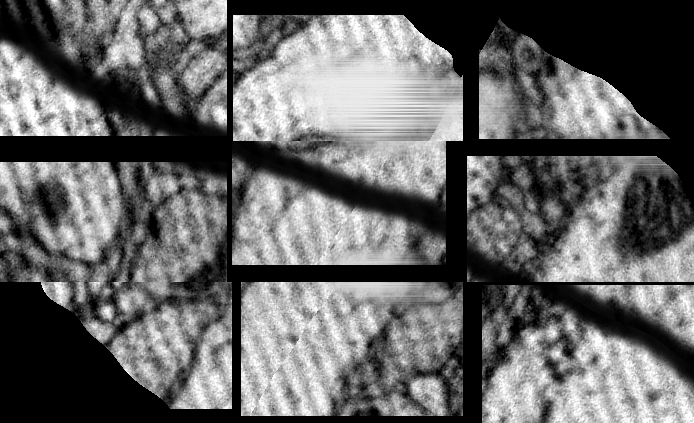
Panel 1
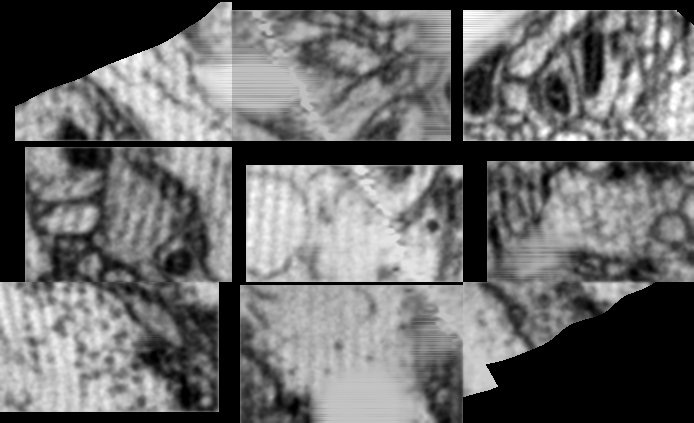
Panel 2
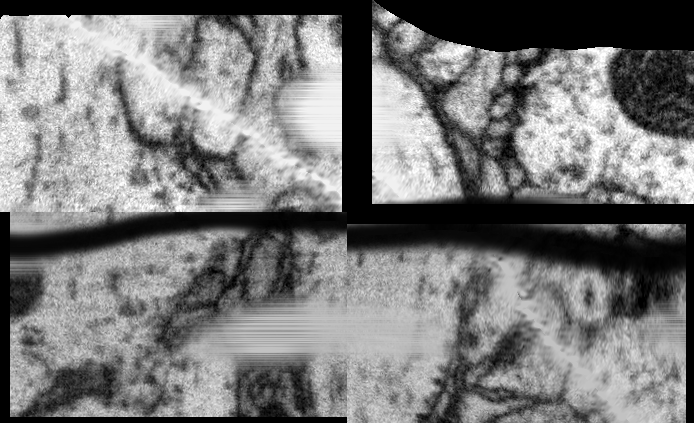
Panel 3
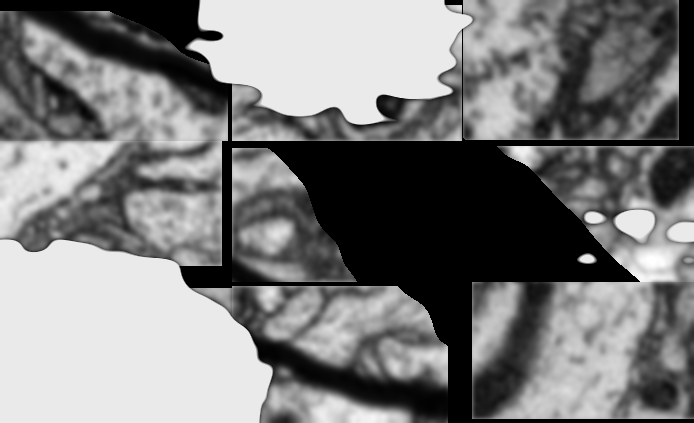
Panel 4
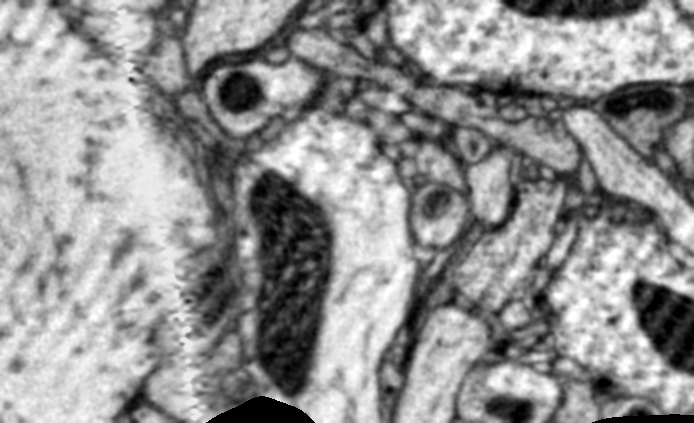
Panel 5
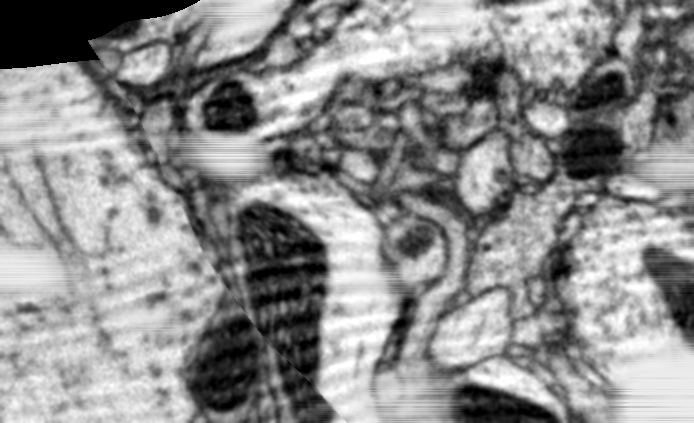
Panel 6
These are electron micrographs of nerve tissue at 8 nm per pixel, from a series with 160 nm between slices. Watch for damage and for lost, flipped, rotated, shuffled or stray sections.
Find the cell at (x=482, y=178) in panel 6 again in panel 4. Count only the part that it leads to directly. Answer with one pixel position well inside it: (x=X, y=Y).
(x=200, y=170)

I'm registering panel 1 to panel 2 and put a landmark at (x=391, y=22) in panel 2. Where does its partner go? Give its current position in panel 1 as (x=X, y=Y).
(x=127, y=193)

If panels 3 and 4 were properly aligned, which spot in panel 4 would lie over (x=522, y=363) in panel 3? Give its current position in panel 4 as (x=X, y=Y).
(x=156, y=207)

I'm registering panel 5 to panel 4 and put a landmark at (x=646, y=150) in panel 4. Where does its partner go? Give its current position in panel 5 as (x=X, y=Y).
(x=245, y=358)

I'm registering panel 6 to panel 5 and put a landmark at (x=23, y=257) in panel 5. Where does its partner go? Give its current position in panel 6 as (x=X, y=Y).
(x=54, y=305)

